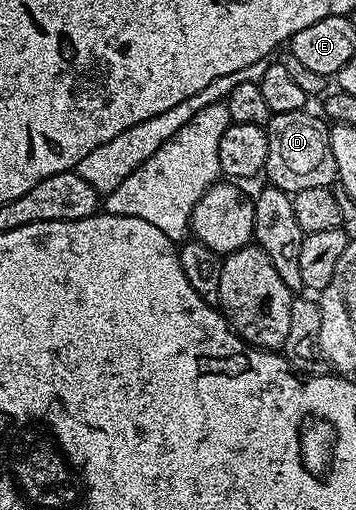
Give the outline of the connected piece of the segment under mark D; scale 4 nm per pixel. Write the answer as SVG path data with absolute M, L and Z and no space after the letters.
M308 111L298 113L274 113L269 116L266 126L268 134L268 158L264 164L266 174L273 186L284 190L289 195L298 191L306 191L310 187L329 188L337 180L336 164L334 163L334 151L328 142L328 129L320 126L316 117L311 117Z

